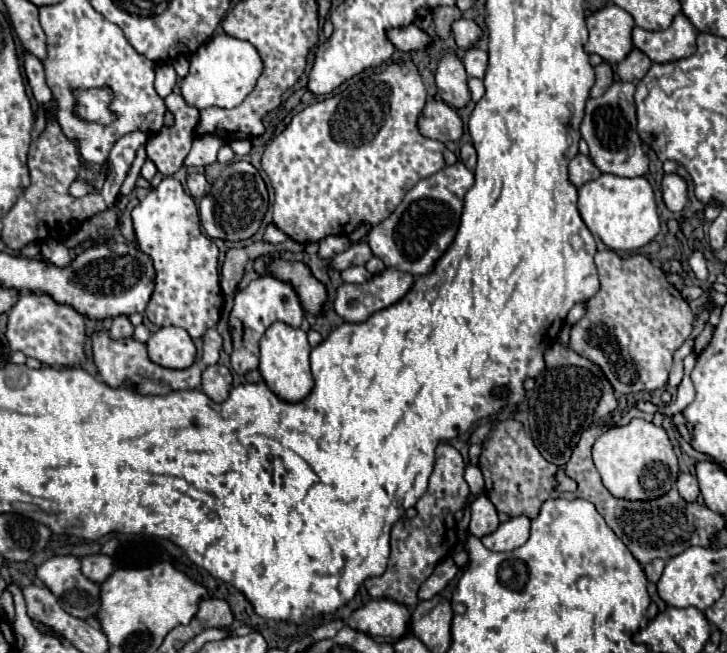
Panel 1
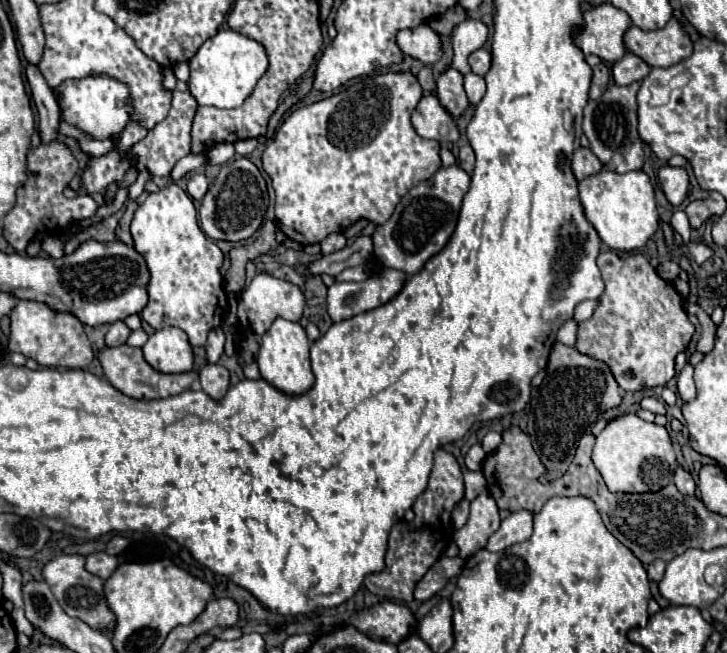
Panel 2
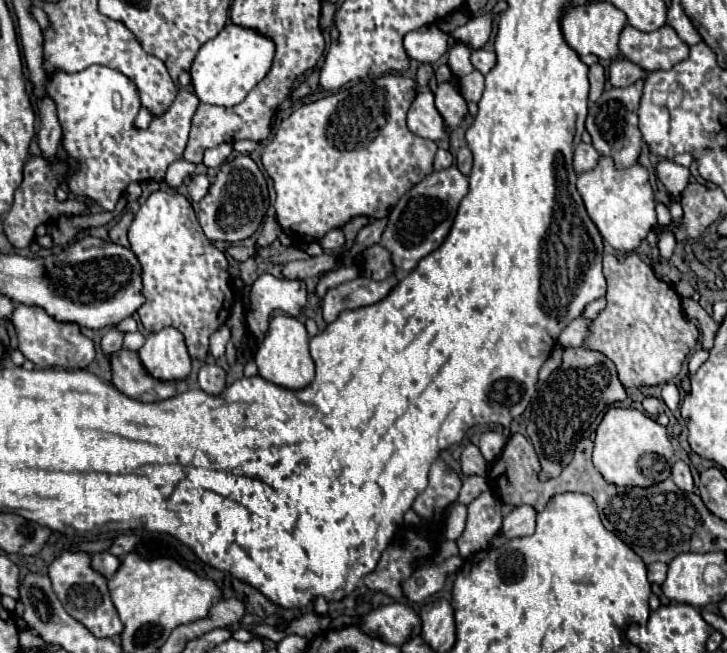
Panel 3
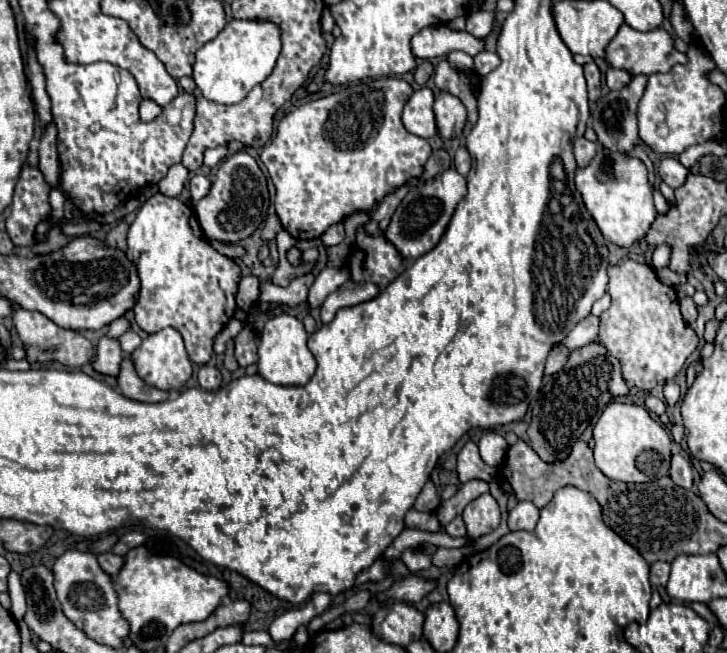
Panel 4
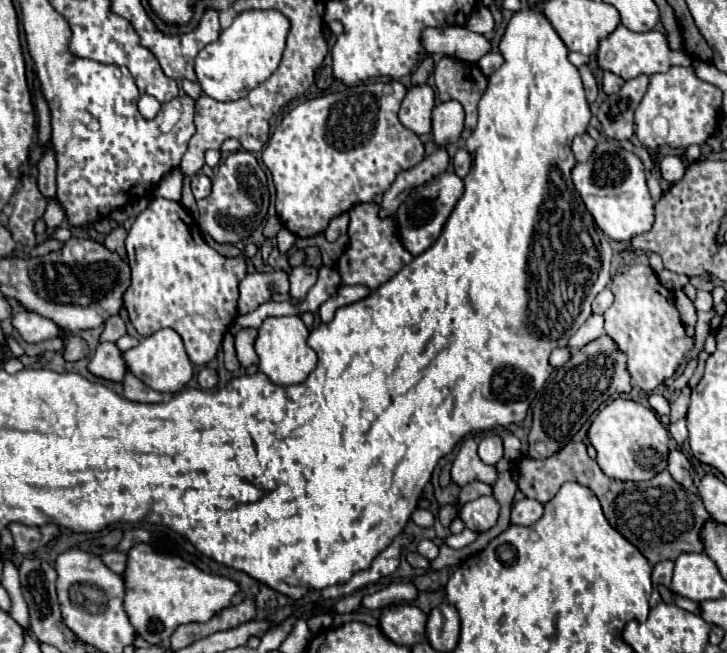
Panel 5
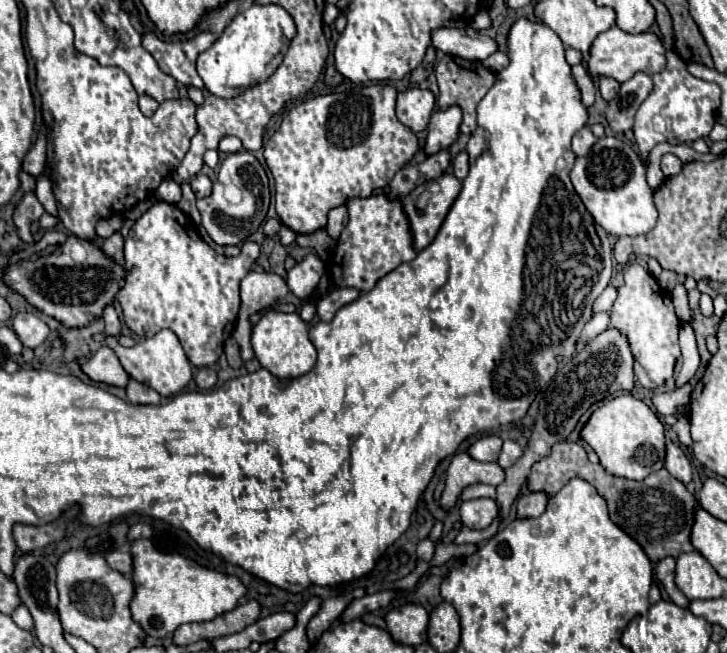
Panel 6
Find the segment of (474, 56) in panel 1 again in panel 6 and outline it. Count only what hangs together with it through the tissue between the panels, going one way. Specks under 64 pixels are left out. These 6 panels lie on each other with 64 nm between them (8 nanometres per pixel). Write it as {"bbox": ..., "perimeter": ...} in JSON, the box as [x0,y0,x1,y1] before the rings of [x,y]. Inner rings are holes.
{"bbox":[484,52,510,72],"perimeter":[[[494,52],[492,56],[488,56],[488,58],[484,60],[484,66],[500,72],[500,70],[504,70],[504,68],[508,66],[508,62],[510,62],[510,58],[508,58],[506,52]]]}

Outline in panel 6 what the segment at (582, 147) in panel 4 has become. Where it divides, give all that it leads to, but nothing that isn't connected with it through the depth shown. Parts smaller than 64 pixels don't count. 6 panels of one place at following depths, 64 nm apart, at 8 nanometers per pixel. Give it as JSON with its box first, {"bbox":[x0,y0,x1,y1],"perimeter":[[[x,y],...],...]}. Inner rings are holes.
{"bbox":[572,126,596,156],"perimeter":[[[584,126],[582,130],[578,130],[578,132],[574,134],[574,138],[572,138],[572,150],[574,150],[576,156],[588,154],[588,150],[592,148],[594,142],[596,142],[596,136],[592,134],[590,126]]]}

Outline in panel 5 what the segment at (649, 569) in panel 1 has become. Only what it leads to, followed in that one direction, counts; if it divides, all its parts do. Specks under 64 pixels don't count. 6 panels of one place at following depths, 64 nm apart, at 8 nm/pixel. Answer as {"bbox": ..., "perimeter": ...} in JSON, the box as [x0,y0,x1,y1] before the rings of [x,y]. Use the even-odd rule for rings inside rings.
{"bbox":[652,560,674,588],"perimeter":[[[672,560],[658,562],[658,564],[654,566],[654,572],[652,572],[652,582],[654,582],[654,584],[662,584],[662,586],[670,588],[672,572],[674,572],[674,562],[672,562]]]}

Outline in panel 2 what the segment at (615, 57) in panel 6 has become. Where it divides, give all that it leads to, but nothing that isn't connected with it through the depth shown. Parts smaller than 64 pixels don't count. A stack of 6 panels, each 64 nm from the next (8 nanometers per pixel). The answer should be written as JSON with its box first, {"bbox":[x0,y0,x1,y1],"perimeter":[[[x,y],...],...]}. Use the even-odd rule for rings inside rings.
{"bbox":[624,18,692,68],"perimeter":[[[672,18],[664,28],[652,32],[630,26],[624,34],[624,46],[630,54],[642,58],[650,68],[668,68],[692,54],[692,40],[676,18]]]}

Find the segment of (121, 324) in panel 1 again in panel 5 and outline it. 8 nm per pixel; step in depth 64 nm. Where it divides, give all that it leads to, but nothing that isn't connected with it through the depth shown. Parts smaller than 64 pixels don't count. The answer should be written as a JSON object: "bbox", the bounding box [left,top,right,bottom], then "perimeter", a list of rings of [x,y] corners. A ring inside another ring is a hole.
{"bbox":[88,342,126,382],"perimeter":[[[102,342],[98,344],[88,370],[102,380],[112,380],[112,382],[122,382],[126,376],[126,366],[120,358],[120,350],[114,342]]]}

